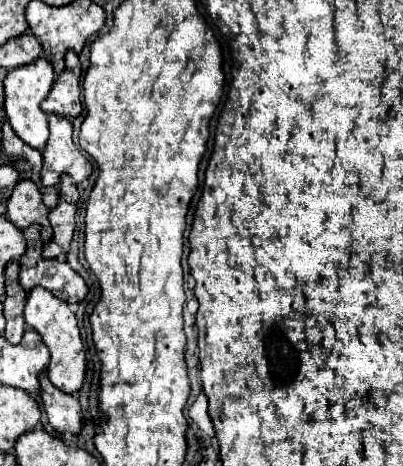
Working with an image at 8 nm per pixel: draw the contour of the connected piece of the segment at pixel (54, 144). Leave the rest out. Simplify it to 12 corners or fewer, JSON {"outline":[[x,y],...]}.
{"outline":[[49,114],[41,184],[79,184],[93,168],[71,140],[71,122]]}

